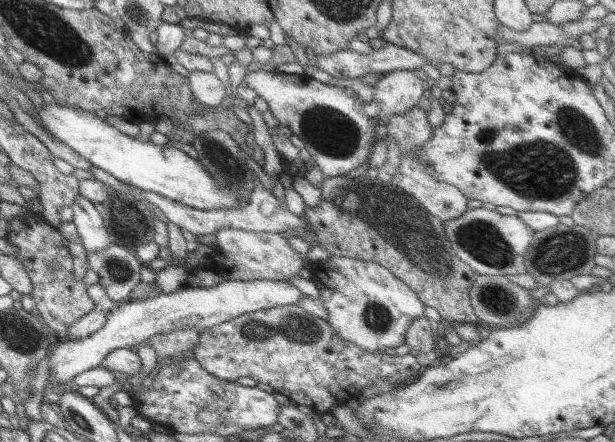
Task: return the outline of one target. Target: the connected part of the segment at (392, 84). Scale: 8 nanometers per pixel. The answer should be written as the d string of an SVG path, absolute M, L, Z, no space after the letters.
M408 70L393 71L381 76L374 86L374 102L378 102L380 107L378 119L386 121L418 107L425 85L426 82Z

